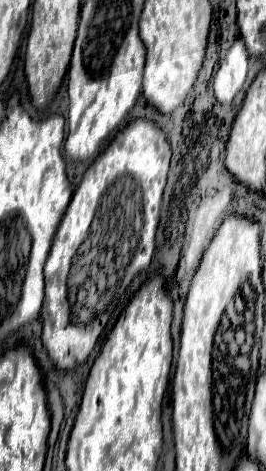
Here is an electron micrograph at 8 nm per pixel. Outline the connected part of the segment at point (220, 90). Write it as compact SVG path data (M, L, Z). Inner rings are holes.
M236 39L220 61L214 75L214 95L222 105L230 105L234 95L242 89L248 71L248 51L242 39Z

